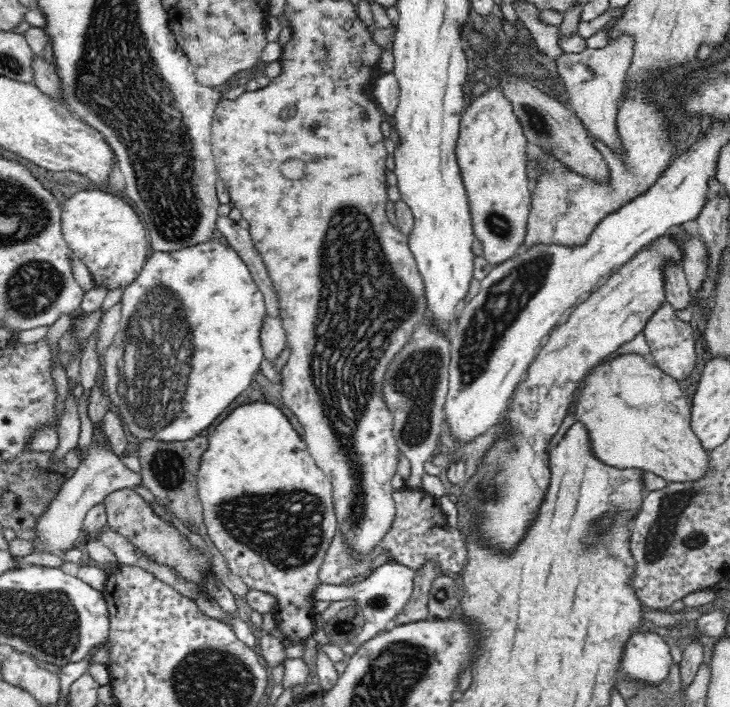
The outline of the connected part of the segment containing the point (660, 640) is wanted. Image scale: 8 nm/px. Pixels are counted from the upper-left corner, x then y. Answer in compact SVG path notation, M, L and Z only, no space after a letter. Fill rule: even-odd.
M636 632L626 646L621 676L644 683L660 683L672 664L671 641L663 633Z

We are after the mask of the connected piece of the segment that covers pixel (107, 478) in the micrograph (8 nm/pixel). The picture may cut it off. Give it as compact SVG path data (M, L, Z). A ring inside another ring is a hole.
M104 421L93 423L94 439L88 449L86 458L79 462L74 476L66 484L62 484L62 490L58 496L50 502L48 510L38 518L38 542L34 542L40 552L55 553L70 550L79 537L80 529L86 513L115 490L123 488L134 489L141 486L139 473L131 471L122 463L122 456L114 453L114 449L108 445L106 433L104 433Z

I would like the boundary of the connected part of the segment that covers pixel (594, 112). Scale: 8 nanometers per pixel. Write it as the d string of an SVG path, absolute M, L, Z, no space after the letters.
M618 38L614 44L601 49L587 48L578 53L560 54L554 58L554 66L556 73L560 75L560 79L564 80L564 84L569 94L570 106L572 106L576 117L584 124L589 133L601 138L606 145L614 148L618 146L617 134L615 133L615 118L617 113L617 102L619 94L622 90L623 80L626 78L626 72L632 58L633 42L630 38Z

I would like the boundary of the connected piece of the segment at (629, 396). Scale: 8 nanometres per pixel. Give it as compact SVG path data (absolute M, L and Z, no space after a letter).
M630 354L620 355L605 362L602 361L593 370L590 370L589 374L586 374L577 390L582 390L582 394L580 394L580 402L578 402L578 416L580 416L582 422L586 422L588 430L590 430L590 436L594 438L594 450L596 450L598 458L602 458L604 462L608 462L608 464L612 464L612 466L618 468L644 469L648 472L654 472L670 484L696 483L708 476L710 466L712 466L712 457L710 457L710 454L714 452L706 449L705 446L702 445L702 441L700 441L698 435L692 430L692 412L689 404L686 403L684 390L682 390L678 381L667 377L658 367L656 367L656 364L652 362L650 357L640 356L639 354Z

